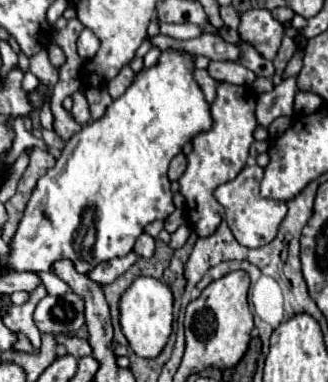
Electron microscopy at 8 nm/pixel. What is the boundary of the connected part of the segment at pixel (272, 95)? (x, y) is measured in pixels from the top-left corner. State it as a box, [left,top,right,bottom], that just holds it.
[257,78,297,126]

